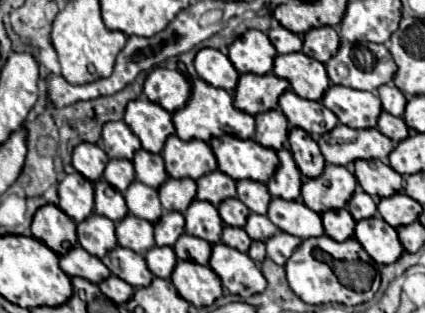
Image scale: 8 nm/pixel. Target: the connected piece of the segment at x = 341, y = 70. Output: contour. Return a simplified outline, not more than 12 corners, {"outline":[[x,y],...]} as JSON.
{"outline":[[349,43],[325,63],[335,85],[375,91],[395,75],[385,45]]}

